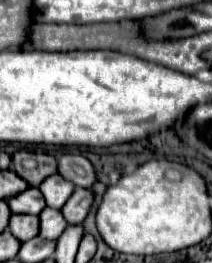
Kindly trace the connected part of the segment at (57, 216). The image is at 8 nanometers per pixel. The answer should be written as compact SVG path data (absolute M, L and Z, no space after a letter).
M44 208L40 212L40 238L44 240L56 240L64 230L66 230L66 220L60 210L54 208Z

